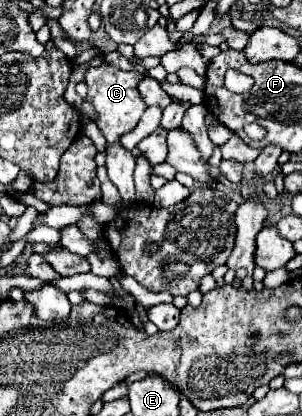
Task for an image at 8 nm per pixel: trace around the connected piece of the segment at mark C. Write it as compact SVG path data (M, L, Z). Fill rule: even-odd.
M103 62L97 68L87 70L87 74L85 74L85 84L89 86L87 100L99 112L97 126L103 132L103 136L107 138L107 142L117 142L123 134L131 132L137 126L137 122L141 120L141 116L147 108L145 102L141 100L141 94L137 92L137 82L141 78L143 78L143 74L139 74L139 72L123 72L107 62Z

